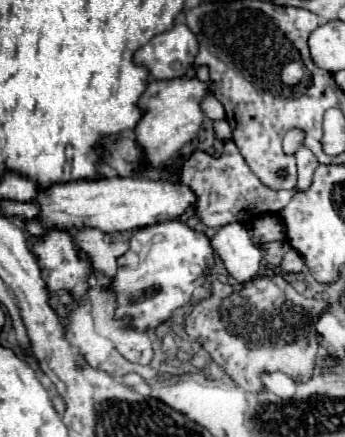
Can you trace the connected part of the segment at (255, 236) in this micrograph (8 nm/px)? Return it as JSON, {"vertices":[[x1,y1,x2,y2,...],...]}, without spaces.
{"vertices":[[262,215,260,219,252,221,248,229,250,229,250,239,256,247,260,247,266,241,284,241,284,229,276,215]]}

